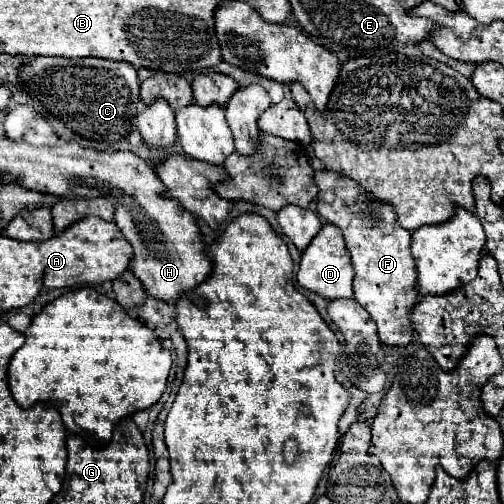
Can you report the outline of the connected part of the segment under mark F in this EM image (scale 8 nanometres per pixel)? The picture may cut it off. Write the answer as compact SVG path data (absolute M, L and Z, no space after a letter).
M318 171L314 173L316 185L318 185L318 215L324 217L328 223L338 225L346 247L352 257L352 267L354 267L354 299L370 313L370 317L376 321L378 327L378 337L380 343L388 347L406 347L412 343L412 327L410 327L410 307L418 301L418 291L416 291L416 265L410 255L410 231L402 229L396 221L396 213L390 205L382 203L376 199L370 191L362 189L354 179L330 173L330 171Z

